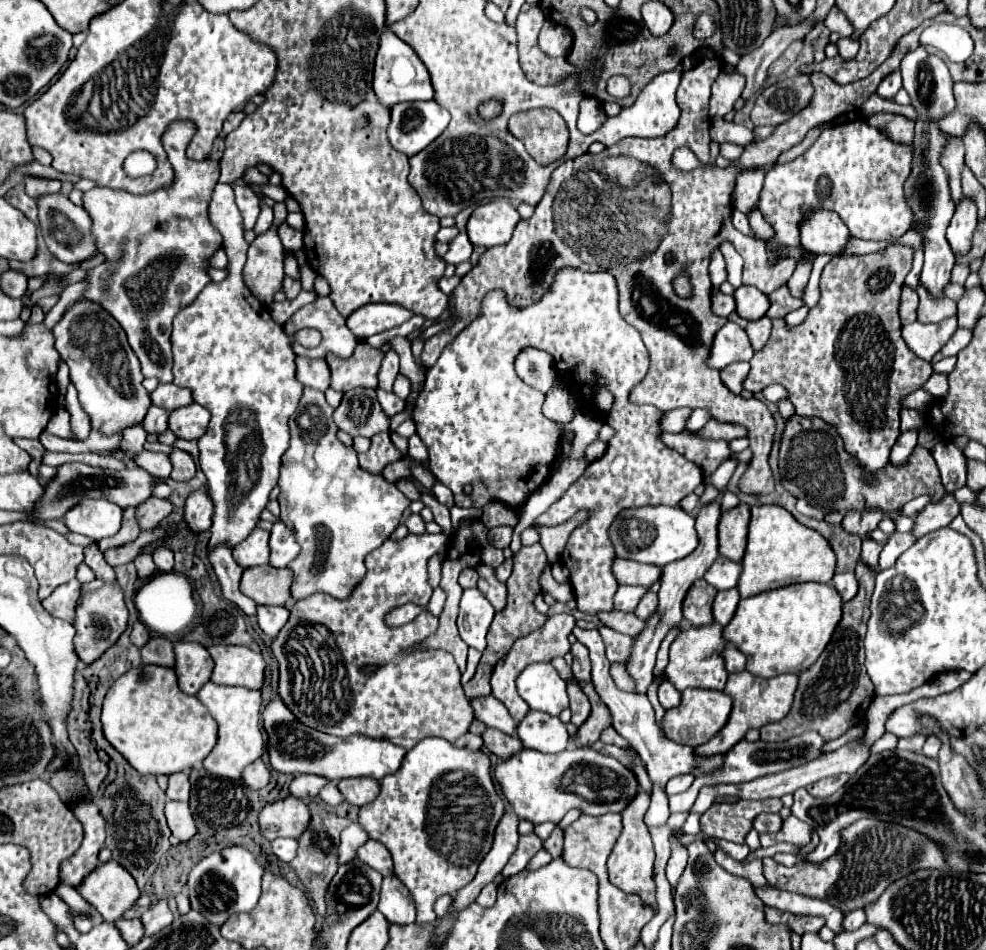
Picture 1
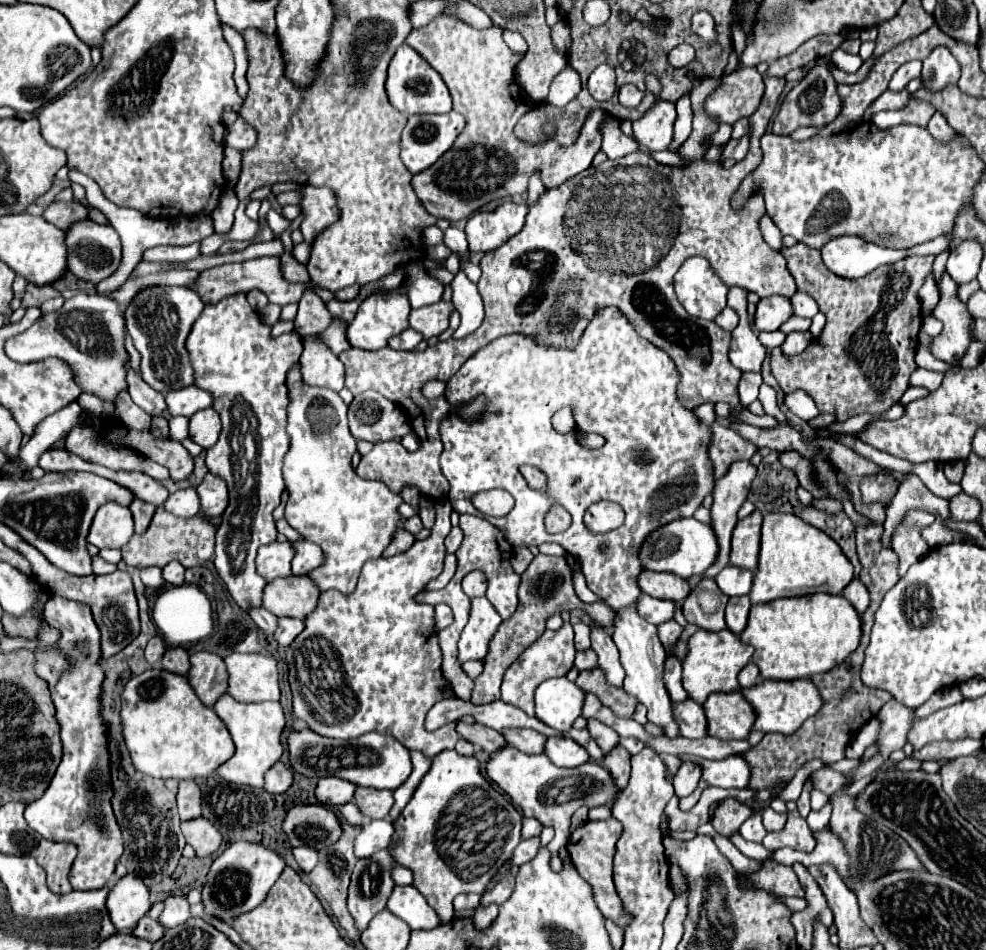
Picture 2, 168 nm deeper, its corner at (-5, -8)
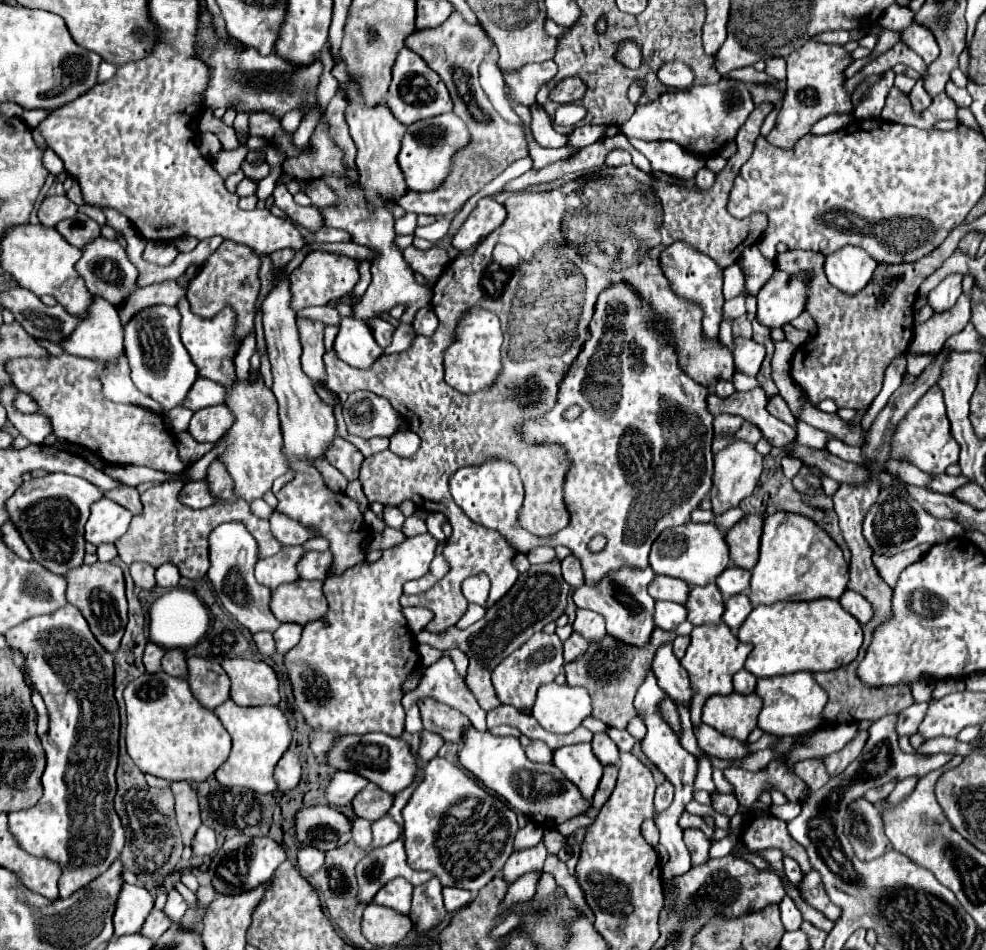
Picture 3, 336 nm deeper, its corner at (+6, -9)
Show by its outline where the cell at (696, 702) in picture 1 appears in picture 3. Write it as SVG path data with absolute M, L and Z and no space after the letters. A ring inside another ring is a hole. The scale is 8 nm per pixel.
M737 694L731 696L711 696L703 706L703 722L725 736L747 740L747 736L757 728L757 716L763 708L763 700L757 694Z

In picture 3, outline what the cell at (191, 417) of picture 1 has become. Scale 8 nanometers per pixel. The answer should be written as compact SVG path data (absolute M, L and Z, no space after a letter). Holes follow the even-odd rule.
M217 404L197 410L191 418L189 432L197 442L217 442L225 436L227 428L231 428L231 422L235 422L235 416L231 416L229 408L225 404Z

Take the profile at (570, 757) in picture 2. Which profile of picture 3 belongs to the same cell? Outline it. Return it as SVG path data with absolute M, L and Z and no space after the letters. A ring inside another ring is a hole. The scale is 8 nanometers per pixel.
M573 744L555 750L553 764L581 790L589 800L593 798L603 776L603 764L591 750L591 744Z

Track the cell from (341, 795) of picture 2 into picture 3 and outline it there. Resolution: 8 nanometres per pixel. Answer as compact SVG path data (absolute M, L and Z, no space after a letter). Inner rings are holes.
M337 772L335 778L329 782L325 796L327 802L333 806L345 806L353 800L353 796L357 796L365 786L369 784L367 778L359 776L357 772Z

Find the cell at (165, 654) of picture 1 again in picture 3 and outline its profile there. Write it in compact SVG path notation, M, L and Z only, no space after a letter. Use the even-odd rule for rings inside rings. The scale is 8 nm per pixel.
M167 650L165 658L163 658L163 672L167 672L169 676L187 676L187 660L185 660L185 652L183 650Z

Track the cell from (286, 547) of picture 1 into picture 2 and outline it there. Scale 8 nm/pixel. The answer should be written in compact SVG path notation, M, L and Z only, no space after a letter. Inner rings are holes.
M292 541L294 547L294 559L292 559L292 571L294 575L306 575L310 569L318 567L324 559L322 549L316 543L310 541Z

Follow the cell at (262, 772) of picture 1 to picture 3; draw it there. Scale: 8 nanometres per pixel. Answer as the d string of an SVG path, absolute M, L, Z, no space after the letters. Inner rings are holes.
M285 752L285 756L279 760L275 768L275 780L279 784L281 792L287 792L295 788L301 780L301 760L293 752Z

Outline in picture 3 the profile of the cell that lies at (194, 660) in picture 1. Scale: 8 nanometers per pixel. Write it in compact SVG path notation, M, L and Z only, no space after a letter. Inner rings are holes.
M187 658L189 664L189 686L195 698L209 710L229 700L229 676L223 672L221 664L207 658Z

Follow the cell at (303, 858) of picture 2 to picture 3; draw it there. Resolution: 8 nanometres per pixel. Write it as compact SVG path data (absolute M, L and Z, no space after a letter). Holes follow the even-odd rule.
M303 848L303 850L299 850L299 870L301 870L301 874L305 874L305 876L309 876L309 874L313 874L313 872L317 872L319 868L323 868L323 864L325 864L325 854L323 852L319 852L317 848Z

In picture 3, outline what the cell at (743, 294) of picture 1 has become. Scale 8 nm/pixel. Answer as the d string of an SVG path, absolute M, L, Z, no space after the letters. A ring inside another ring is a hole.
M775 270L775 274L763 284L763 288L757 294L757 320L769 328L781 328L783 324L789 324L793 318L797 318L807 304L807 282L797 276L787 276L785 272Z

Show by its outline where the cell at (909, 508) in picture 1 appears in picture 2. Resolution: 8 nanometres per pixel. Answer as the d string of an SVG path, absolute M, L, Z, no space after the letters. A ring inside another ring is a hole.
M961 460L948 462L943 465L945 476L947 480L952 483L958 483L958 478L959 483L961 482L961 479L964 474L964 468L964 462Z

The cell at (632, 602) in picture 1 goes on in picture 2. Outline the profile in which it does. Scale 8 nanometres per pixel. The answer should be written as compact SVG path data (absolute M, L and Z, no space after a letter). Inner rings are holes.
M640 595L636 601L636 607L638 607L638 615L642 615L648 623L654 623L654 625L668 621L674 615L674 603L672 601L654 599L650 595Z

